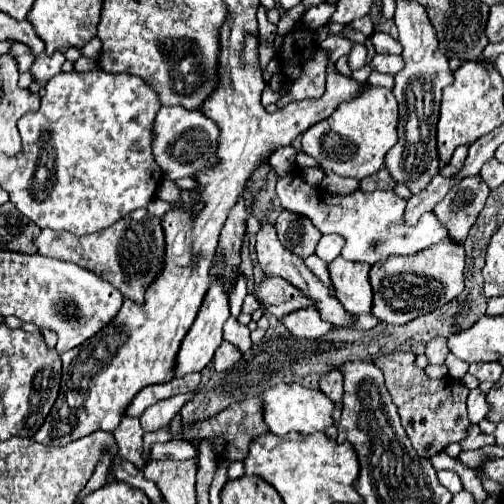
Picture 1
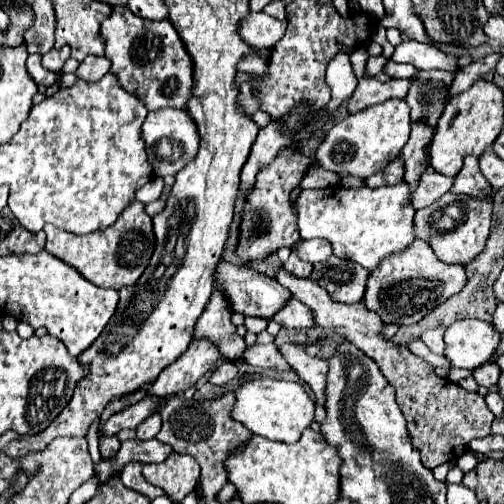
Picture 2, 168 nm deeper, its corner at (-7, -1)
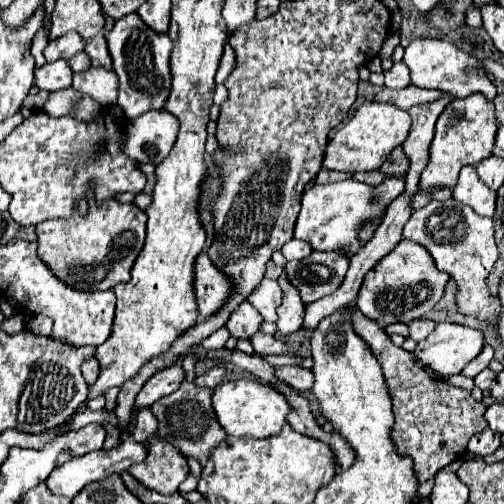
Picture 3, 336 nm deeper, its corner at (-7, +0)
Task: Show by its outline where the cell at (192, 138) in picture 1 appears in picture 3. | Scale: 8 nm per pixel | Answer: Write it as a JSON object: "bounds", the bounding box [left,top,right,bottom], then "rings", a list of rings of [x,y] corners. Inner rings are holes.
{"bounds":[124,110,178,164],"rings":[[[160,110],[160,112],[148,112],[148,114],[142,114],[140,118],[136,120],[130,120],[130,124],[126,126],[126,148],[124,152],[138,160],[138,162],[144,162],[144,164],[160,164],[172,150],[172,146],[176,144],[176,138],[178,138],[178,120],[176,116],[168,114],[166,110]]]}

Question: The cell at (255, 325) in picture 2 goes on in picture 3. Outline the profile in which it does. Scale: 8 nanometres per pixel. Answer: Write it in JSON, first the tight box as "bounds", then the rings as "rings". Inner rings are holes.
{"bounds":[226,300,264,338],"rings":[[[246,300],[230,314],[230,320],[226,322],[226,328],[236,338],[250,338],[250,334],[256,334],[260,330],[260,324],[264,320],[260,318],[260,312],[252,308]]]}

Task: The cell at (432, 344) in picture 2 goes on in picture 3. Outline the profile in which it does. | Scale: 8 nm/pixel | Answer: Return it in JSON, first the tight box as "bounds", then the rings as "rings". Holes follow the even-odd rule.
{"bounds":[410,318,436,342],"rings":[[[424,318],[412,320],[412,322],[410,322],[410,336],[412,336],[416,342],[420,342],[420,340],[428,338],[428,334],[432,334],[434,328],[436,328],[436,322],[434,322],[434,320],[424,320]]]}

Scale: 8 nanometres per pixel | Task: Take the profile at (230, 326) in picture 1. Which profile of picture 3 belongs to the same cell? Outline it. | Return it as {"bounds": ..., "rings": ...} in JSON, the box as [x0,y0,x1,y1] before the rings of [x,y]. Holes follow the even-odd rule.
{"bounds":[274,366,314,390],"rings":[[[274,366],[276,378],[290,384],[294,390],[310,390],[314,384],[312,370],[300,368],[300,366]]]}

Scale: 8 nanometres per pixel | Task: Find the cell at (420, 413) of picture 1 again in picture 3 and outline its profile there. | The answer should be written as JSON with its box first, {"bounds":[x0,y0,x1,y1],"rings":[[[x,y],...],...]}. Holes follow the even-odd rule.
{"bounds":[348,308,488,482],"rings":[[[348,308],[352,326],[358,332],[358,336],[368,342],[372,354],[382,366],[384,380],[388,384],[388,390],[392,394],[394,404],[394,444],[400,450],[400,454],[406,454],[414,458],[414,468],[418,474],[418,480],[424,482],[432,478],[440,468],[446,464],[462,458],[460,454],[466,452],[468,440],[476,434],[488,428],[488,422],[484,418],[486,406],[482,402],[476,402],[468,390],[456,388],[448,384],[446,380],[434,380],[430,378],[422,368],[420,362],[412,352],[406,352],[404,348],[392,344],[390,336],[380,328],[380,324],[364,318],[358,308]]]}

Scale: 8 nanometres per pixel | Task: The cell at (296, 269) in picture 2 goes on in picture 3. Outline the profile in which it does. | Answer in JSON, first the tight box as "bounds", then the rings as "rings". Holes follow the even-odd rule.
{"bounds":[278,272,304,334],"rings":[[[282,272],[280,278],[280,288],[284,290],[284,302],[278,308],[278,332],[280,334],[292,334],[298,330],[304,322],[304,302],[300,302],[300,294],[296,294],[296,288],[290,286],[288,276]]]}

